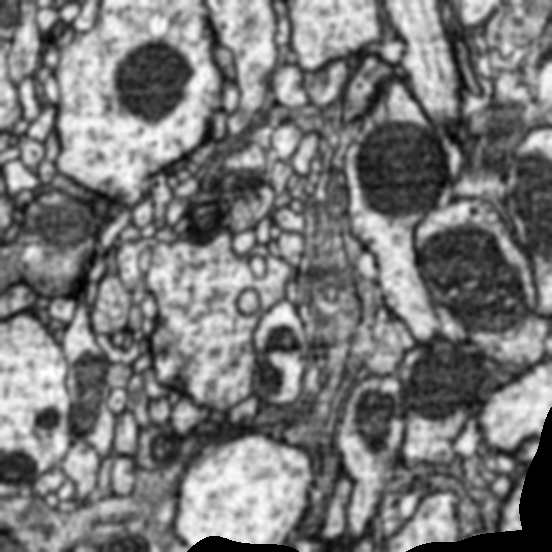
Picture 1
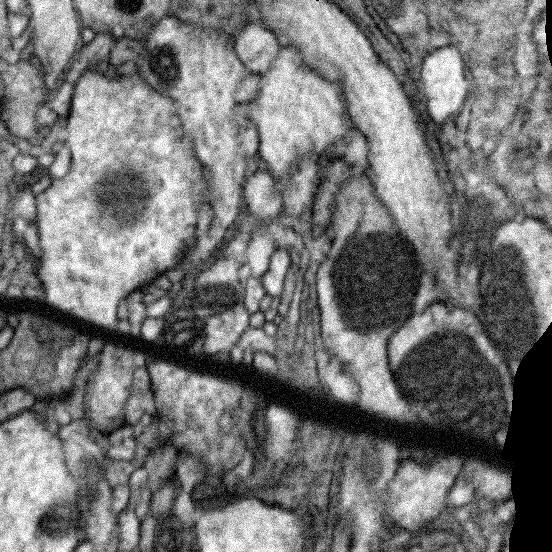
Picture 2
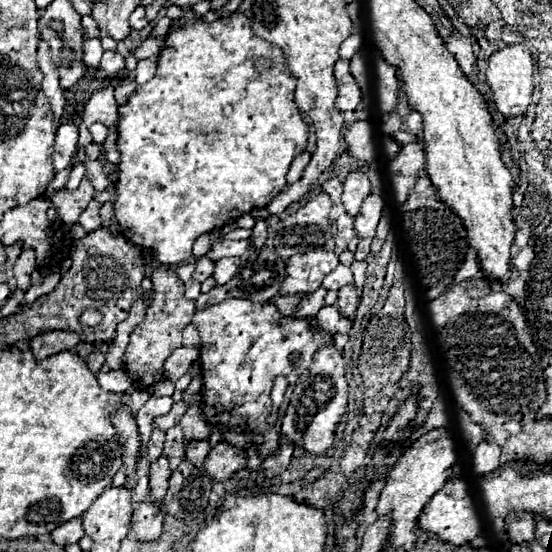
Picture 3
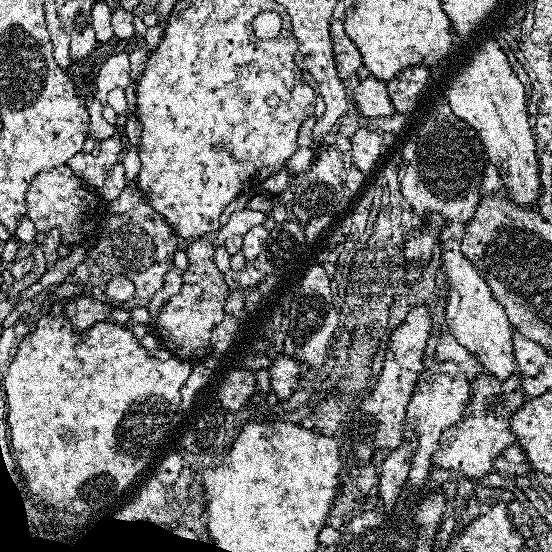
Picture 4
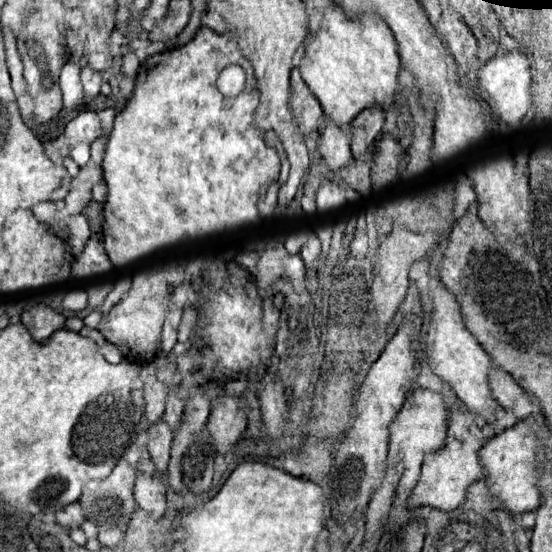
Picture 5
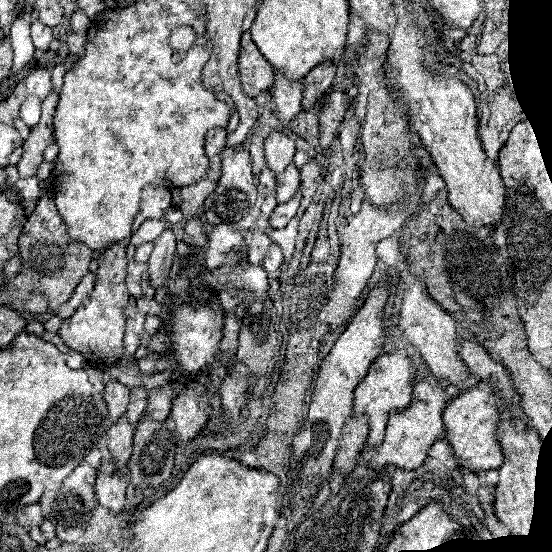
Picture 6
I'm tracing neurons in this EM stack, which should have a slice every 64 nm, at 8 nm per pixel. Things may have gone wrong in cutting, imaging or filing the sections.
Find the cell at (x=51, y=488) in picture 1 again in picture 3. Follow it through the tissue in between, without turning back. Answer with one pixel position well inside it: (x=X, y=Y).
(x=67, y=535)

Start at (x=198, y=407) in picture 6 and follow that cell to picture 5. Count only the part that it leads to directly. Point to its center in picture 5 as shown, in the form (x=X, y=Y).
(x=229, y=420)

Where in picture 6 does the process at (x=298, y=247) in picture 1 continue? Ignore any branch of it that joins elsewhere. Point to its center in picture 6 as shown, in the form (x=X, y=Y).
(x=273, y=260)

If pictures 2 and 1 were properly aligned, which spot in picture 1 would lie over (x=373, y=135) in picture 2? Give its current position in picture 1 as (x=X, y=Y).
(x=402, y=37)

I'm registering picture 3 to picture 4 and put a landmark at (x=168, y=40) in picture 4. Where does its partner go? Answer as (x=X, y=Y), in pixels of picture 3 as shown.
(x=158, y=75)

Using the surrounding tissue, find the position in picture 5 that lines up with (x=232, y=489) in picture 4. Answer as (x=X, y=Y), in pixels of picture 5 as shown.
(x=218, y=533)

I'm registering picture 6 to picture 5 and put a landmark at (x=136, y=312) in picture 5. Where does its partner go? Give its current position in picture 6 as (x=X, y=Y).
(x=97, y=319)

